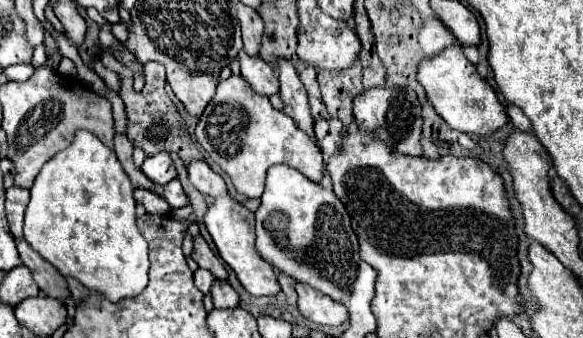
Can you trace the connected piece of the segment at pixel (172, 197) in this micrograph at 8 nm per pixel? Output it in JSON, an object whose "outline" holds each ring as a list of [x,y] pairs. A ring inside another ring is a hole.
{"outline":[[[178,178],[170,180],[166,186],[164,186],[164,198],[166,202],[172,206],[172,208],[182,208],[182,206],[188,206],[188,196],[184,194]]]}

